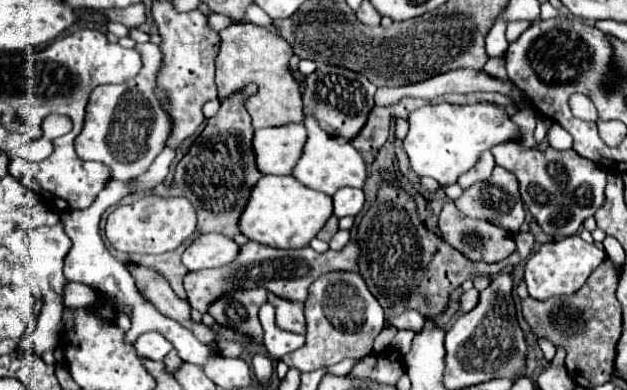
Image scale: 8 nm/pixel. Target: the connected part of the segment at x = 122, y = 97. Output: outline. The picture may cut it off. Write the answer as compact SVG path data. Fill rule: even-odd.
M138 43L134 47L142 55L142 69L140 73L120 85L100 85L92 91L84 129L76 137L76 153L84 161L100 161L104 163L112 179L128 181L136 175L148 171L152 161L162 153L164 141L168 137L170 125L168 115L164 115L160 101L154 95L156 73L160 69L160 49L154 43Z

